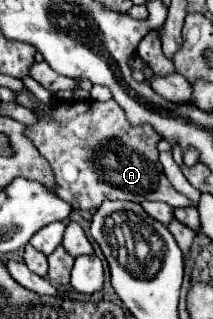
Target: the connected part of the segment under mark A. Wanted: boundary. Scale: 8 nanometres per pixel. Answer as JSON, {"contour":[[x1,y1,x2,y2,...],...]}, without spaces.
{"contour":[[24,88,16,92,16,104,26,106,38,116,34,126,26,126,26,136,52,166,56,194,74,210,92,210,104,200,160,200,174,208,192,206,192,202,168,182,158,162,158,142,162,138,158,138,150,126,130,126,124,110,114,100,52,100,44,104]]}

